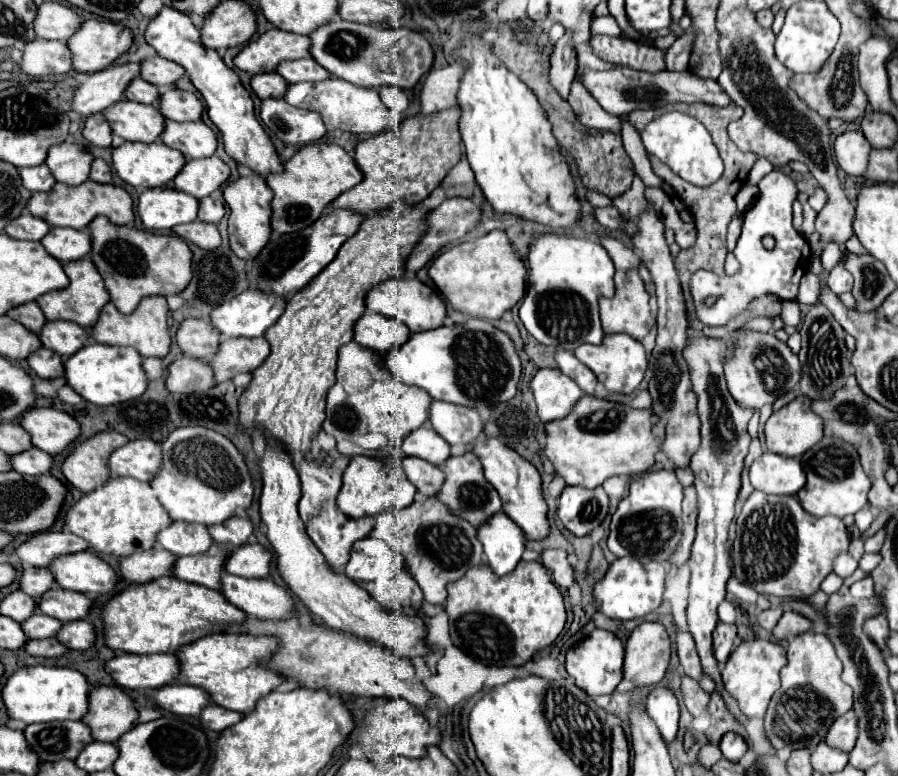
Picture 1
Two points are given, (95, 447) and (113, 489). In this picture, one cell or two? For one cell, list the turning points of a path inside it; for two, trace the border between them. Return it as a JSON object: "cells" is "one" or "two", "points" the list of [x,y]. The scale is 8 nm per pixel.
{"cells":"two","points":[[83,493],[92,492],[92,490],[95,490],[96,488],[99,488],[101,485],[106,484],[106,482],[111,477]]}

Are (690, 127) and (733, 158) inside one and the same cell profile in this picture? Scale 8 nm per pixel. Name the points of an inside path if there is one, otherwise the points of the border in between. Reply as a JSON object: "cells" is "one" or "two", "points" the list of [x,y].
{"cells":"two","points":[[705,187],[715,184],[723,174],[723,160],[720,158],[719,150],[716,148],[706,128]]}

